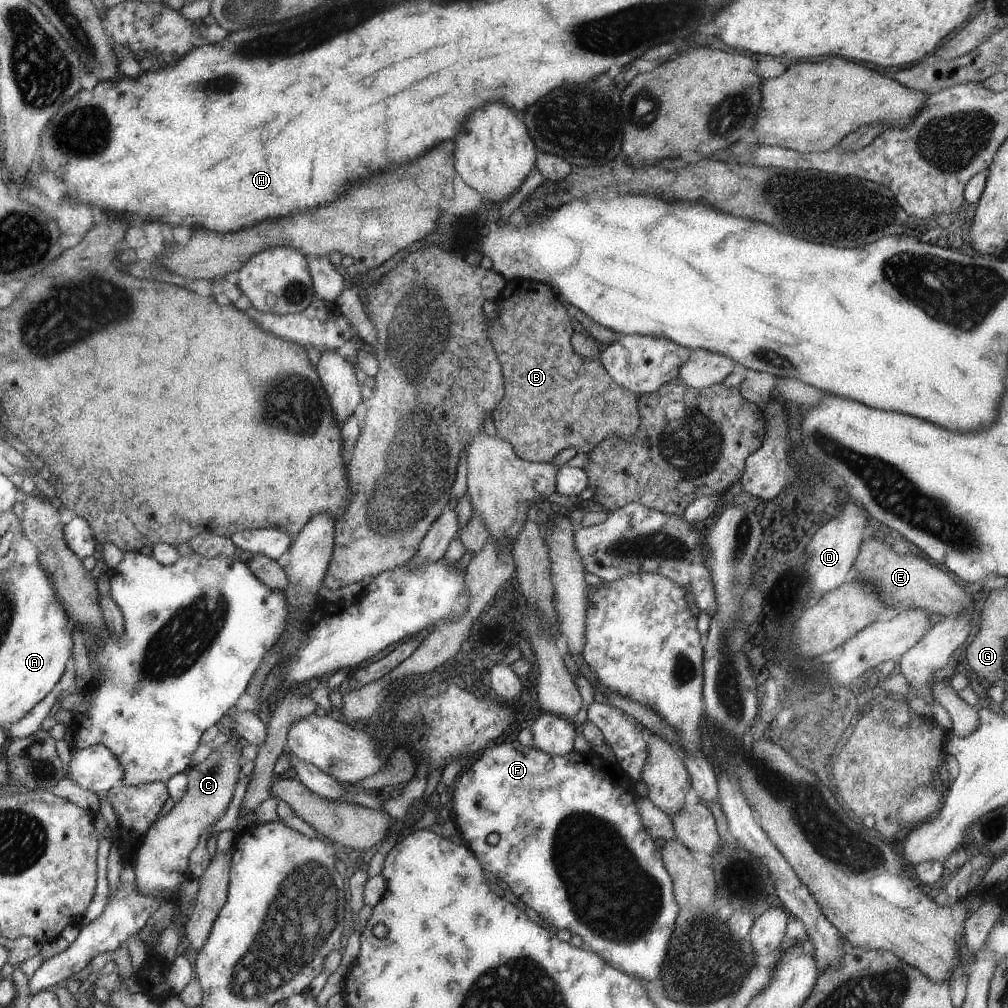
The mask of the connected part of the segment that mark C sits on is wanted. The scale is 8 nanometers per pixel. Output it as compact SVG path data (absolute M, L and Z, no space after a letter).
M237 737L236 739L233 738L232 741L219 738L217 742L213 743L212 749L210 750L208 756L202 762L199 762L197 765L191 765L185 772L188 781L187 781L187 788L185 790L185 794L183 794L181 800L176 802L172 806L171 810L169 810L169 812L165 814L165 816L159 818L159 820L155 820L154 823L151 823L150 827L144 832L141 841L137 845L136 855L133 857L134 869L135 869L135 884L139 892L145 895L151 895L152 897L157 897L161 902L164 902L165 900L174 900L174 899L163 899L160 896L160 892L162 890L176 889L177 886L179 886L179 883L185 880L185 876L187 876L187 854L191 852L191 848L195 848L195 844L197 844L197 836L201 834L201 830L203 830L205 826L209 826L209 824L211 824L211 822L213 822L215 818L219 818L219 814L221 814L221 812L223 812L223 810L227 808L227 802L229 802L229 798L231 798L231 792L233 792L233 786L235 786L235 780L237 780L237 770L239 770L239 756L235 754L235 750L237 750L237 748L233 746L233 741L237 740L241 741L241 739L238 739Z

